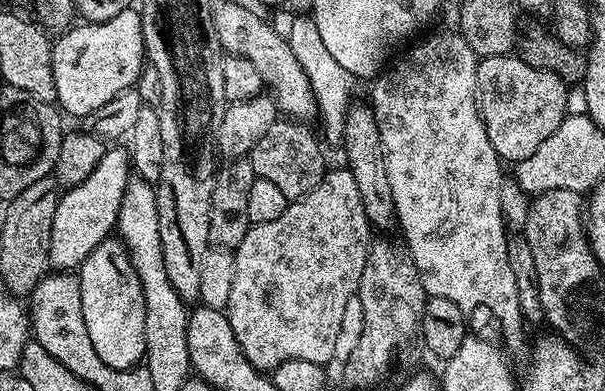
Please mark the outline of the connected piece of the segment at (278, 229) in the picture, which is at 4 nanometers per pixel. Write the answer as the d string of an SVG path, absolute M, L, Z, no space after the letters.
M345 166L330 167L319 186L290 202L275 222L250 226L233 252L231 294L223 311L251 366L272 370L288 360L324 365L333 360L335 338L339 338L339 326L343 326L343 310L347 310L347 302L357 294L363 266L369 257L369 232L371 225L359 189Z

